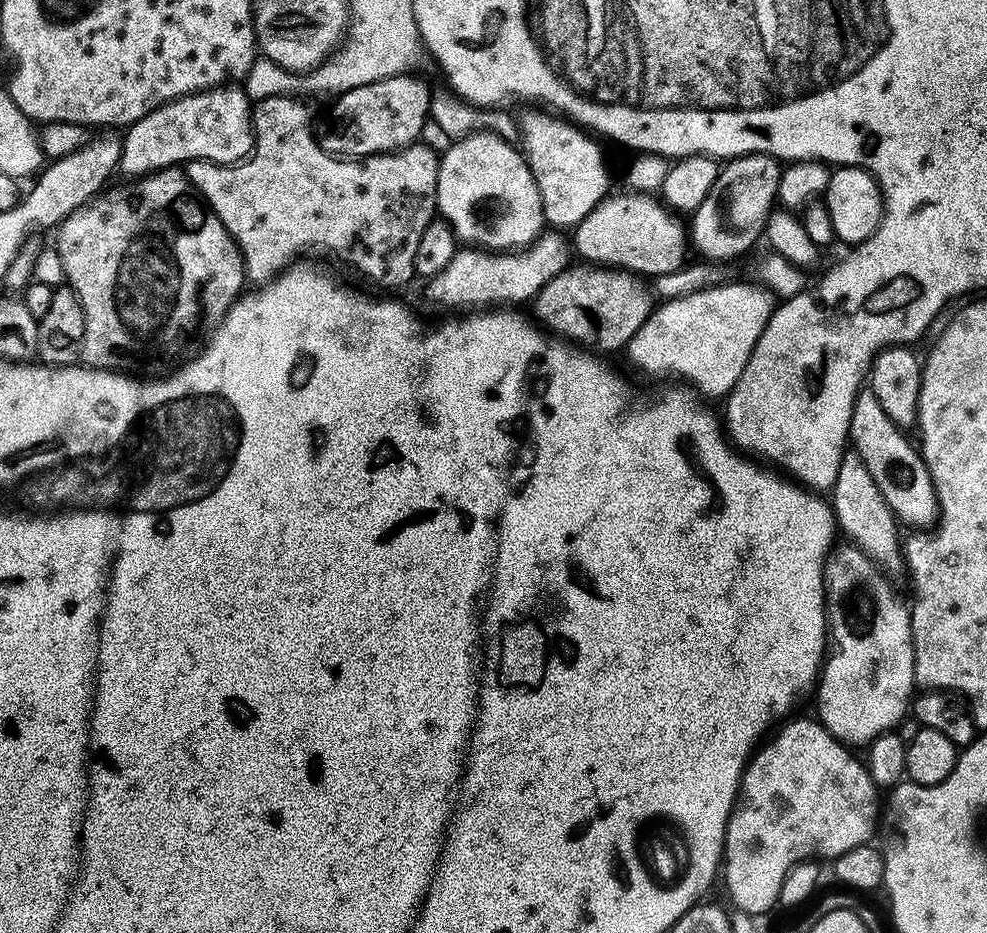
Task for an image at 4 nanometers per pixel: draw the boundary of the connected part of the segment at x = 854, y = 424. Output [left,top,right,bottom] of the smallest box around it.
[849,388,930,530]

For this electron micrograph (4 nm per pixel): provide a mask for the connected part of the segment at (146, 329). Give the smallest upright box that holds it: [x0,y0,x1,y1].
[54,167,246,378]

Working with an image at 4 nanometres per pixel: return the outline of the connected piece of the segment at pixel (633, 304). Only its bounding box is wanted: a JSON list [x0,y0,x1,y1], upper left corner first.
[534,262,654,354]

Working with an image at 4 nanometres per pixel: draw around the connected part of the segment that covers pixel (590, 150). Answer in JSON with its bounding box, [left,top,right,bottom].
[515,110,609,230]

